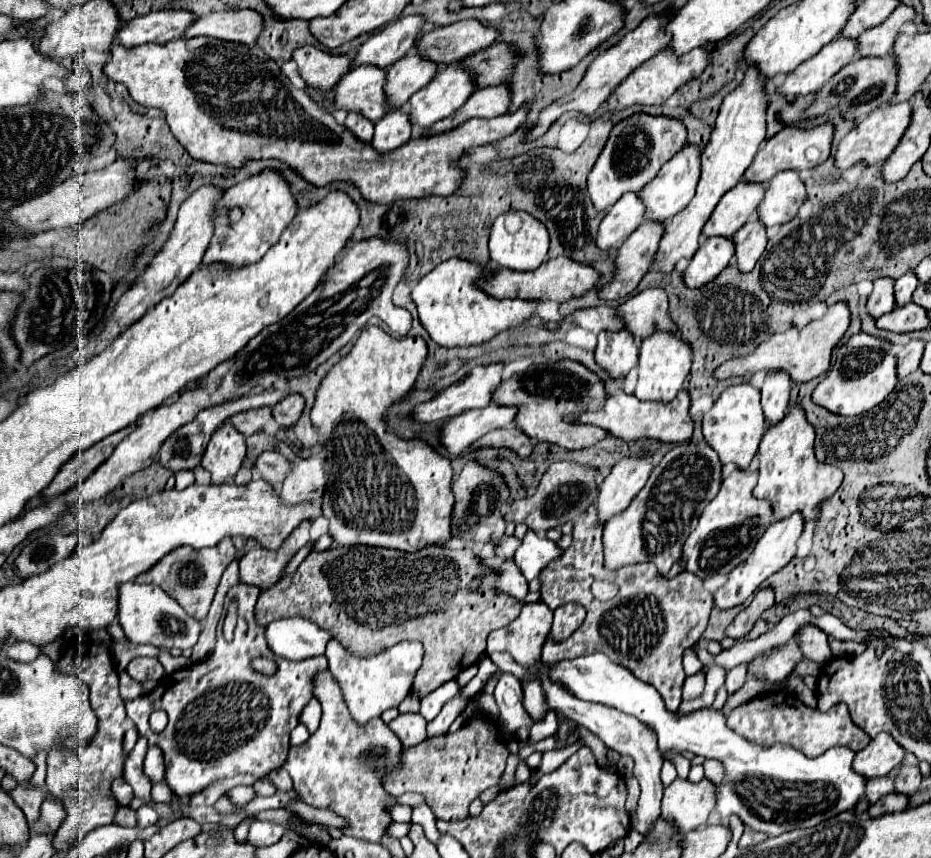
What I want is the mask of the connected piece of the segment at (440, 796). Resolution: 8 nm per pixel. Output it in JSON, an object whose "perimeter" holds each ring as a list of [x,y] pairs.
{"perimeter":[[[477,713],[467,719],[459,731],[425,739],[419,745],[405,749],[401,769],[385,775],[383,783],[393,797],[403,795],[405,791],[423,793],[437,819],[461,821],[469,817],[469,803],[477,799],[481,791],[499,783],[507,757],[509,747],[501,739],[497,721],[493,717]]]}

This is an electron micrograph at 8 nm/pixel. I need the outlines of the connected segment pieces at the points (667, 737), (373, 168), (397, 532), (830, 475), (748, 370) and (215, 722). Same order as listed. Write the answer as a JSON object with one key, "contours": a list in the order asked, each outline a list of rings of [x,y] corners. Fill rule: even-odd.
{"contours":[[[[593,653],[569,661],[551,665],[551,679],[573,691],[583,701],[615,707],[627,715],[633,715],[657,735],[661,753],[693,751],[707,759],[717,759],[725,767],[725,783],[719,785],[717,815],[727,821],[729,815],[739,815],[753,831],[777,837],[797,827],[815,827],[827,817],[835,817],[841,811],[853,809],[865,795],[867,777],[853,769],[855,751],[849,747],[833,747],[823,755],[809,759],[801,751],[775,743],[771,747],[753,745],[725,725],[725,717],[715,709],[697,709],[681,715],[669,711],[659,691],[631,675],[623,665],[613,663],[603,653]]],[[[181,37],[163,45],[145,43],[139,47],[113,45],[103,73],[111,81],[125,83],[139,105],[163,109],[171,133],[195,159],[243,167],[247,159],[273,157],[297,169],[317,187],[331,181],[353,181],[361,195],[373,203],[453,195],[465,179],[457,161],[473,147],[509,137],[525,123],[529,113],[529,103],[523,103],[515,113],[495,119],[469,119],[451,131],[413,137],[395,151],[379,153],[371,143],[357,139],[345,125],[339,125],[303,89],[293,87],[277,63],[257,45],[249,47],[211,37]]],[[[367,327],[363,329],[363,333],[359,335],[355,347],[351,349],[351,353],[339,361],[337,365],[331,367],[331,371],[325,375],[325,379],[321,381],[321,387],[317,389],[317,401],[311,409],[311,423],[315,423],[317,431],[323,433],[325,439],[325,451],[327,451],[327,465],[329,465],[329,473],[327,477],[331,477],[331,481],[325,487],[323,493],[323,517],[329,521],[329,535],[333,537],[333,545],[377,545],[377,547],[391,547],[391,549],[403,549],[403,551],[417,551],[425,545],[433,545],[433,543],[445,543],[447,539],[451,539],[451,509],[453,509],[453,493],[451,493],[451,479],[453,479],[453,467],[451,461],[443,455],[439,455],[429,443],[421,441],[421,439],[403,439],[391,431],[387,431],[387,421],[385,421],[385,411],[405,399],[405,395],[409,395],[409,391],[415,385],[415,379],[423,367],[423,361],[427,357],[427,343],[421,337],[401,337],[401,339],[393,339],[391,335],[387,335],[383,329],[379,327]]],[[[799,403],[789,407],[789,413],[775,425],[771,425],[759,445],[759,483],[753,491],[759,499],[769,499],[775,509],[775,519],[789,517],[793,511],[801,511],[805,521],[817,519],[817,507],[827,499],[841,483],[843,473],[833,465],[821,465],[815,459],[815,427],[807,421]]],[[[839,301],[829,307],[827,315],[821,319],[815,319],[807,323],[803,329],[797,327],[787,327],[781,333],[775,333],[769,341],[761,343],[751,355],[745,359],[733,359],[729,363],[723,363],[717,371],[717,379],[725,379],[731,375],[741,375],[741,377],[751,377],[757,371],[787,371],[793,381],[809,381],[817,375],[823,375],[829,365],[831,365],[831,351],[837,347],[837,343],[843,339],[845,331],[849,329],[851,323],[851,311],[845,301]]],[[[239,583],[237,587],[231,587],[227,597],[225,597],[225,611],[227,611],[227,605],[231,601],[237,603],[237,627],[235,627],[233,639],[231,641],[223,639],[221,625],[223,625],[225,617],[221,617],[221,621],[217,625],[215,649],[207,659],[203,659],[191,667],[179,669],[171,675],[165,675],[153,691],[125,703],[127,717],[133,719],[133,723],[139,729],[139,735],[147,737],[148,747],[159,745],[162,750],[165,767],[167,767],[164,780],[179,797],[199,793],[217,779],[225,779],[225,777],[233,777],[233,775],[245,775],[245,773],[263,779],[271,771],[283,767],[287,761],[287,755],[289,755],[289,747],[291,747],[289,745],[289,733],[299,723],[303,707],[313,697],[315,677],[329,669],[325,655],[311,657],[305,661],[285,661],[285,659],[279,659],[277,655],[273,655],[269,651],[265,637],[263,637],[263,627],[259,626],[255,620],[254,610],[257,599],[259,599],[259,593],[261,593],[261,589],[247,585],[247,583]],[[257,657],[273,659],[277,663],[277,673],[263,675],[263,673],[255,671],[251,667],[251,661]],[[157,709],[163,709],[169,715],[169,723],[167,723],[165,731],[151,733],[149,715]]]]}

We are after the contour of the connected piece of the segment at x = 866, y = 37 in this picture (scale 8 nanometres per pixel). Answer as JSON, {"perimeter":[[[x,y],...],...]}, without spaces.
{"perimeter":[[[899,5],[889,15],[889,19],[885,19],[881,25],[871,27],[869,31],[861,33],[859,53],[863,57],[885,57],[885,55],[889,55],[901,25],[911,21],[913,17],[915,17],[915,9],[911,5]]]}

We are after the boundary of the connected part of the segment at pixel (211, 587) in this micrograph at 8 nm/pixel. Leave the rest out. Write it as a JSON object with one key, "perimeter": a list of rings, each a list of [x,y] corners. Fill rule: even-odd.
{"perimeter":[[[229,537],[221,539],[217,547],[201,549],[199,555],[195,555],[195,551],[191,547],[177,547],[173,551],[169,551],[169,555],[165,555],[161,561],[157,561],[149,571],[137,575],[135,581],[159,585],[173,599],[177,599],[177,603],[185,609],[187,615],[201,621],[207,617],[207,611],[211,607],[219,579],[221,579],[225,567],[233,561],[233,557],[235,557],[235,547],[233,547],[233,541]]]}

